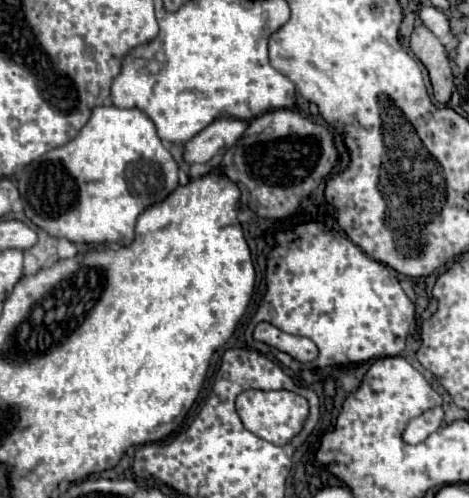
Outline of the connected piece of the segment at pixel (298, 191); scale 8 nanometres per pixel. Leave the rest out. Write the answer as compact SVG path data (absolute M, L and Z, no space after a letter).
M275 109L251 121L245 135L223 155L221 171L239 185L241 203L249 205L251 211L259 213L259 217L283 219L297 211L301 199L309 197L319 187L319 183L337 167L337 163L339 163L339 151L335 147L335 139L329 129L301 117L291 109Z

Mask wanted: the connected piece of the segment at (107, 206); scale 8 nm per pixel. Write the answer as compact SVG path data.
M115 105L95 107L87 125L75 141L59 149L51 149L43 157L25 167L17 181L25 215L53 237L65 237L73 243L117 243L129 245L135 237L135 221L147 205L155 205L167 197L177 185L177 163L169 149L157 137L153 121L141 109L119 109Z

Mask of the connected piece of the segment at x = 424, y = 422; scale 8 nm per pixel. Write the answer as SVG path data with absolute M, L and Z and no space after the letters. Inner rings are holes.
M431 407L423 415L409 421L409 425L403 431L403 441L409 445L417 445L419 441L425 441L431 433L435 433L435 429L439 429L441 421L443 421L443 409Z

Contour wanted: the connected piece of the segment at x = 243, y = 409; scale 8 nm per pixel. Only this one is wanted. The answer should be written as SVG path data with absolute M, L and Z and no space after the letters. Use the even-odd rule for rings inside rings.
M249 389L237 397L237 411L243 421L243 425L255 433L257 437L271 441L275 445L287 445L297 435L309 415L309 403L305 397L293 393L293 391L261 391L261 389Z

